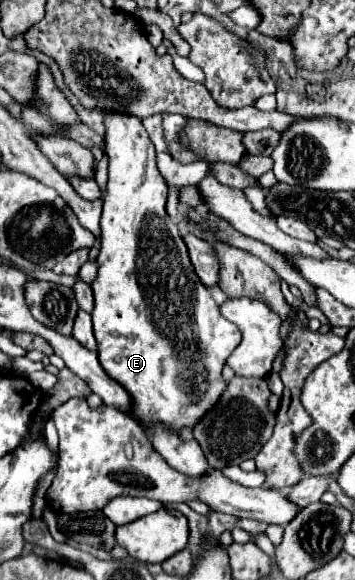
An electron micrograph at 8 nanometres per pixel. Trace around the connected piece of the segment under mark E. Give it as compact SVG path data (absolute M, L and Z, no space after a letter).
M104 113L106 119L106 155L110 159L108 165L108 187L106 187L106 195L104 195L104 211L102 211L102 237L100 237L100 253L98 253L98 277L92 283L94 289L94 311L92 311L92 323L94 323L94 335L96 335L96 343L98 343L98 359L100 365L104 367L106 375L114 381L118 381L130 395L132 395L132 407L130 407L130 415L142 423L144 427L150 425L164 425L168 431L172 433L180 433L184 427L194 427L198 423L198 419L202 419L202 415L206 415L206 411L210 411L210 407L214 407L214 403L218 403L222 391L226 389L226 381L222 379L222 367L226 363L226 359L232 355L232 351L238 347L240 343L240 331L234 323L230 323L228 319L222 319L222 313L218 309L218 305L214 303L210 291L206 289L206 285L198 279L194 265L188 257L188 249L186 243L178 231L178 225L168 217L166 213L166 197L168 197L168 187L156 167L156 151L154 151L154 143L150 141L146 129L142 127L142 121L138 121L138 117L132 115L112 115L112 113Z

